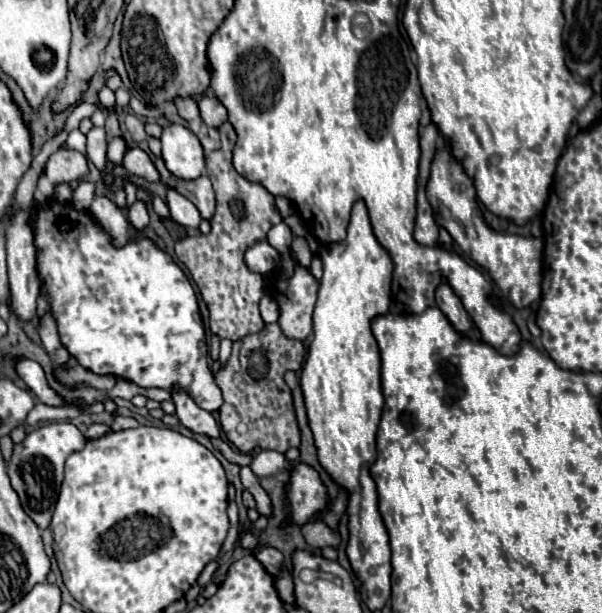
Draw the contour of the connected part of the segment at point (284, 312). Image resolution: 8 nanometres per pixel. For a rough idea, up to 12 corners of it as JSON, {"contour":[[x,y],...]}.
{"contour":[[303,267],[277,277],[279,325],[299,341],[313,329],[317,279]]}

